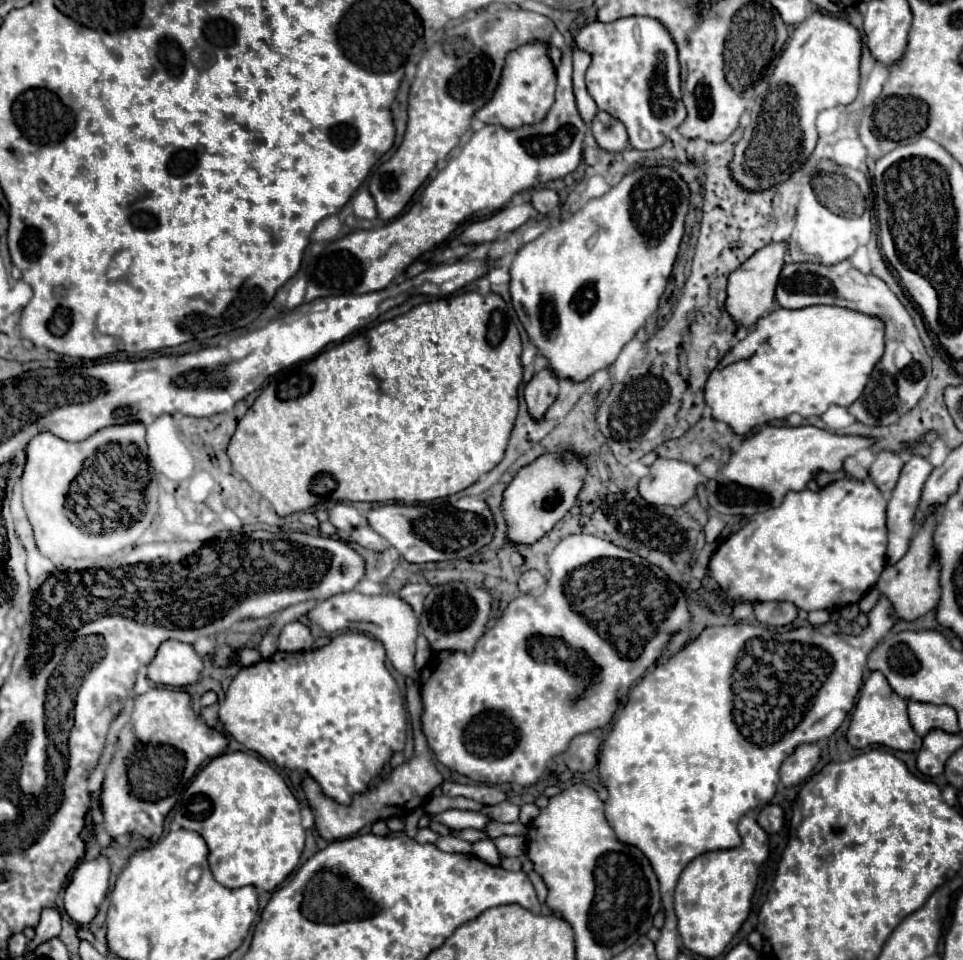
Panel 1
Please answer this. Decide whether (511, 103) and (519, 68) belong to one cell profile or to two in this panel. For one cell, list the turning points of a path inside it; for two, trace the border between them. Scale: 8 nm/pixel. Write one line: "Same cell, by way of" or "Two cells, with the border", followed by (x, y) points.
Same cell, by way of (515, 86)

